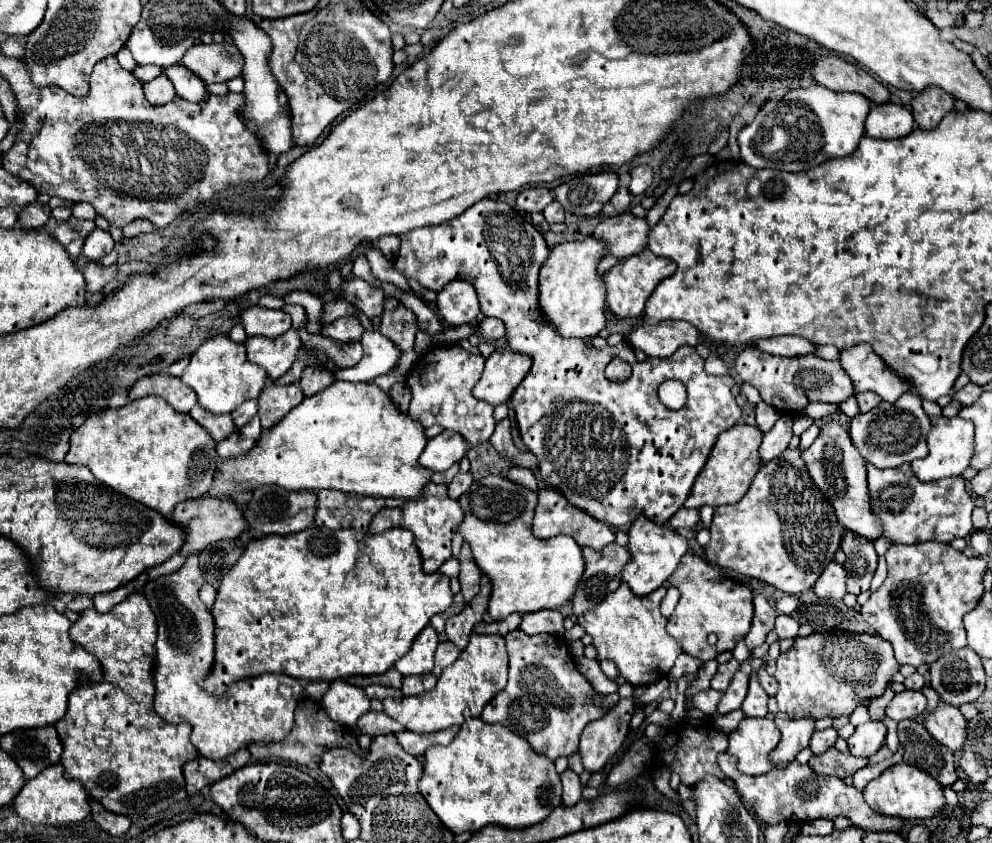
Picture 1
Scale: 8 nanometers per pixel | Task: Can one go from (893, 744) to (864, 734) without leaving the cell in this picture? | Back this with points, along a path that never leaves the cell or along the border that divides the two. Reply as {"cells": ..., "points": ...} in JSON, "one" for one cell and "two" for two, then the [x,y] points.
{"cells":"two","points":[[883,722],[888,729],[887,738],[885,739],[884,744]]}

